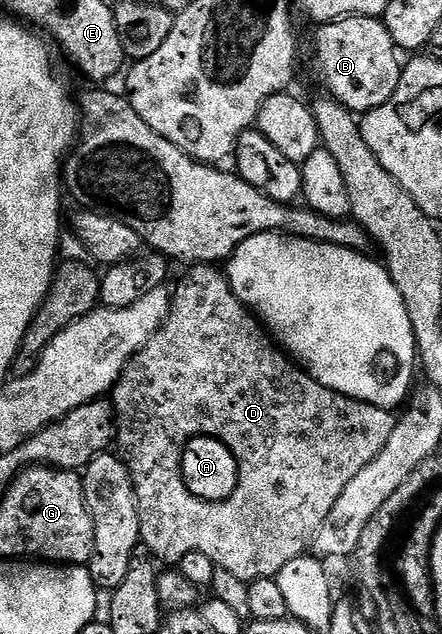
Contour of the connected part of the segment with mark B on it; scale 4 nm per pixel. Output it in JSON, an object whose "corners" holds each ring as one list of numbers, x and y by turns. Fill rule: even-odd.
{"corners":[[346,16,343,20,320,25,316,31,317,68,332,99,358,114,370,112,389,101,399,86,403,60,384,22,372,16]]}

